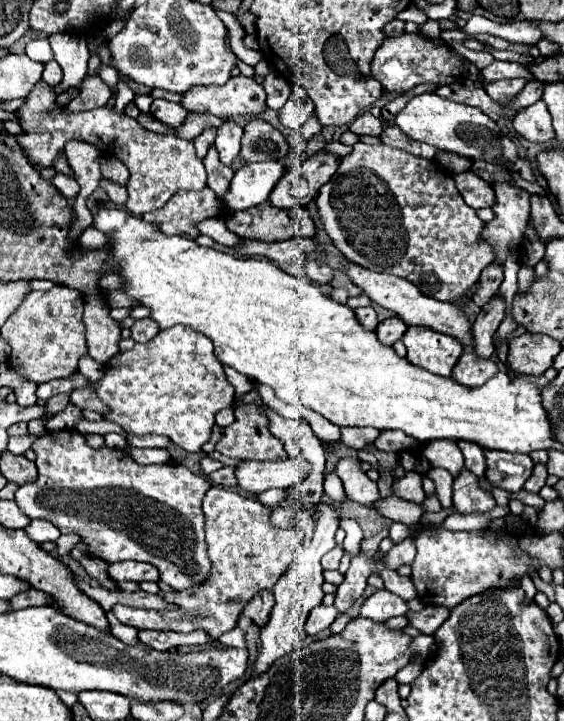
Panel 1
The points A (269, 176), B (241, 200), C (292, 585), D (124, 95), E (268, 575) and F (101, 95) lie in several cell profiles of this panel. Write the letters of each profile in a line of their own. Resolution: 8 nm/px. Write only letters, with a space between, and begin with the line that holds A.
A B
C
D
E
F

